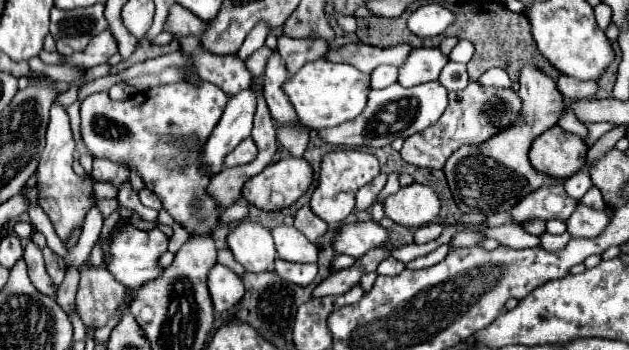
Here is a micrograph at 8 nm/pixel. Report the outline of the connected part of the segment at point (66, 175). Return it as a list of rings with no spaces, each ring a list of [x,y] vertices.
[[[55,102],[51,106],[51,120],[49,120],[49,128],[47,128],[47,146],[41,156],[39,168],[37,168],[37,182],[41,184],[41,188],[45,188],[45,192],[41,192],[41,208],[53,220],[57,236],[63,242],[69,240],[73,228],[83,224],[87,210],[93,207],[93,179],[83,180],[73,172],[73,168],[71,168],[73,152],[75,152],[75,140],[73,140],[73,132],[69,126],[67,110],[59,102]]]

